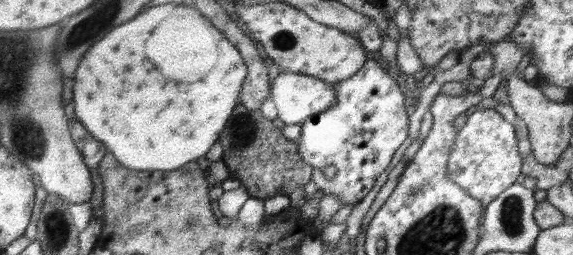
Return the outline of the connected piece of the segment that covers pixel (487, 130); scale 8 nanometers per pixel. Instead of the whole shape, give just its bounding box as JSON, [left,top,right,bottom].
[446,107,522,207]

